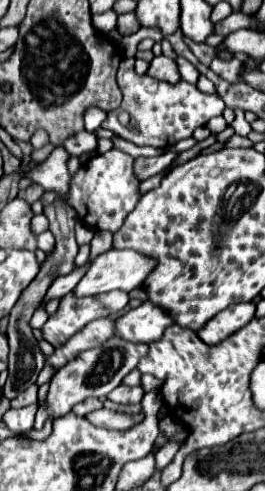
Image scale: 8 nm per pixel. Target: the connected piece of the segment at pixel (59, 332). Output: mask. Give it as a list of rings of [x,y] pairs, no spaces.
[[[110,291],[96,297],[76,299],[76,295],[66,295],[60,301],[60,307],[42,327],[42,337],[52,345],[60,347],[76,331],[82,331],[90,321],[100,317],[110,317],[128,305],[128,293]]]

